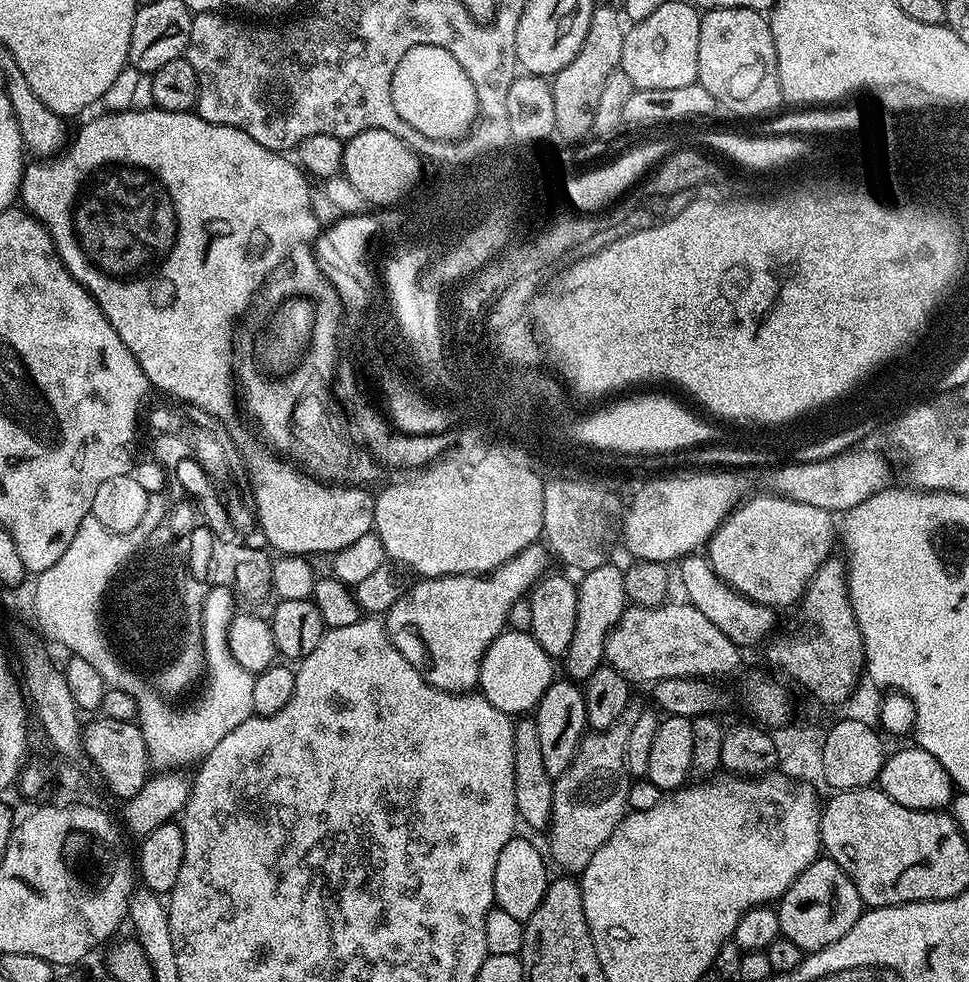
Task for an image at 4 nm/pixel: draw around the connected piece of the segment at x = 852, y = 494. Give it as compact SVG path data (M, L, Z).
M860 450L844 451L828 460L810 461L808 463L785 463L775 470L776 477L772 480L773 493L789 496L794 502L806 502L806 506L818 506L818 510L826 510L833 514L849 512L854 506L866 502L875 492L881 492L889 483L888 476L884 473L884 464L876 452L858 452Z

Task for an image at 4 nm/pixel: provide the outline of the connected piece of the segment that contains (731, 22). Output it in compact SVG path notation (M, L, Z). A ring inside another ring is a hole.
M710 8L701 15L696 79L710 90L717 105L724 107L725 104L736 116L760 118L775 113L779 109L776 107L782 104L780 79L775 70L772 26L765 13L745 8ZM755 96L756 104L752 104Z

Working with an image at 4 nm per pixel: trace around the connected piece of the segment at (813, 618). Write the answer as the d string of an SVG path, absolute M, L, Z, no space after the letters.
M832 554L822 562L816 577L808 584L799 601L798 609L804 619L804 629L797 636L780 636L776 641L773 639L764 652L770 667L797 680L818 703L828 708L844 704L851 698L856 679L862 676L865 667L862 634L858 630L846 587L846 564L837 556Z

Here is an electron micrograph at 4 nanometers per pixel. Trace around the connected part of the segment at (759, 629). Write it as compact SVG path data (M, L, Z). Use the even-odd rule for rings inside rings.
M703 555L681 556L678 567L680 567L680 580L684 583L684 592L688 595L685 596L687 603L702 610L702 614L706 614L706 618L710 618L710 622L714 622L714 626L718 626L718 630L722 630L722 634L730 638L730 642L745 646L744 644L756 644L759 640L769 639L768 631L775 626L775 614L777 615L769 605L756 604L741 592L734 591L713 571L711 562Z

